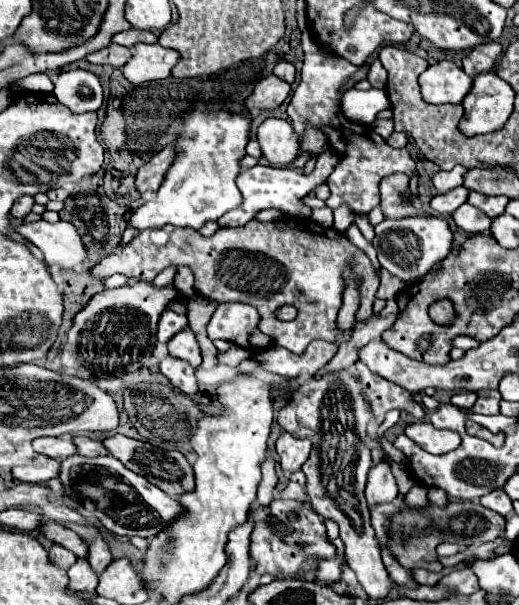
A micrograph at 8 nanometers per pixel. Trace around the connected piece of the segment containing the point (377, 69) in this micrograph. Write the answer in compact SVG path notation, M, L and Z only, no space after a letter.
M378 59L372 61L372 67L370 67L367 74L367 80L372 87L378 87L378 89L385 89L387 81L387 71L382 67L382 63Z

